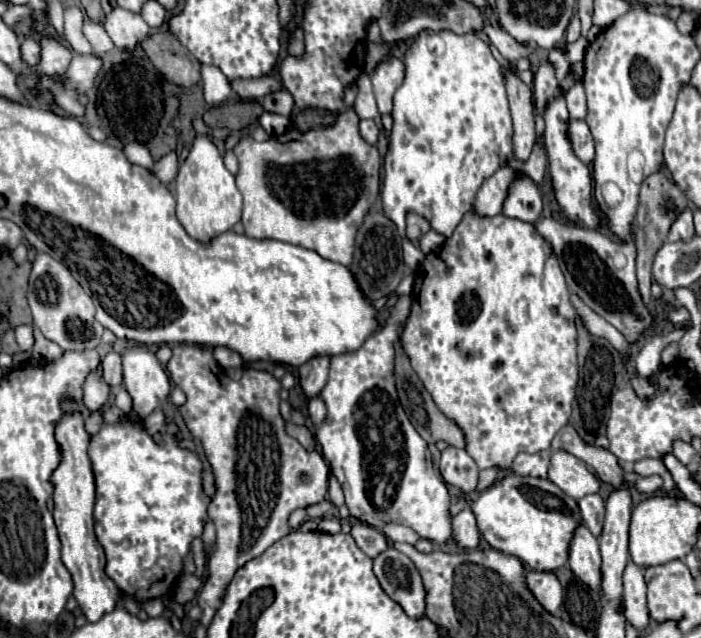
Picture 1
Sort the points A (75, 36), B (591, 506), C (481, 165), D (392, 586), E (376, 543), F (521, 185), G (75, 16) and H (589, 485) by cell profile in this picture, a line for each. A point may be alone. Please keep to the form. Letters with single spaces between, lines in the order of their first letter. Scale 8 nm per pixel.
A G
B
C
D
E
F
H

